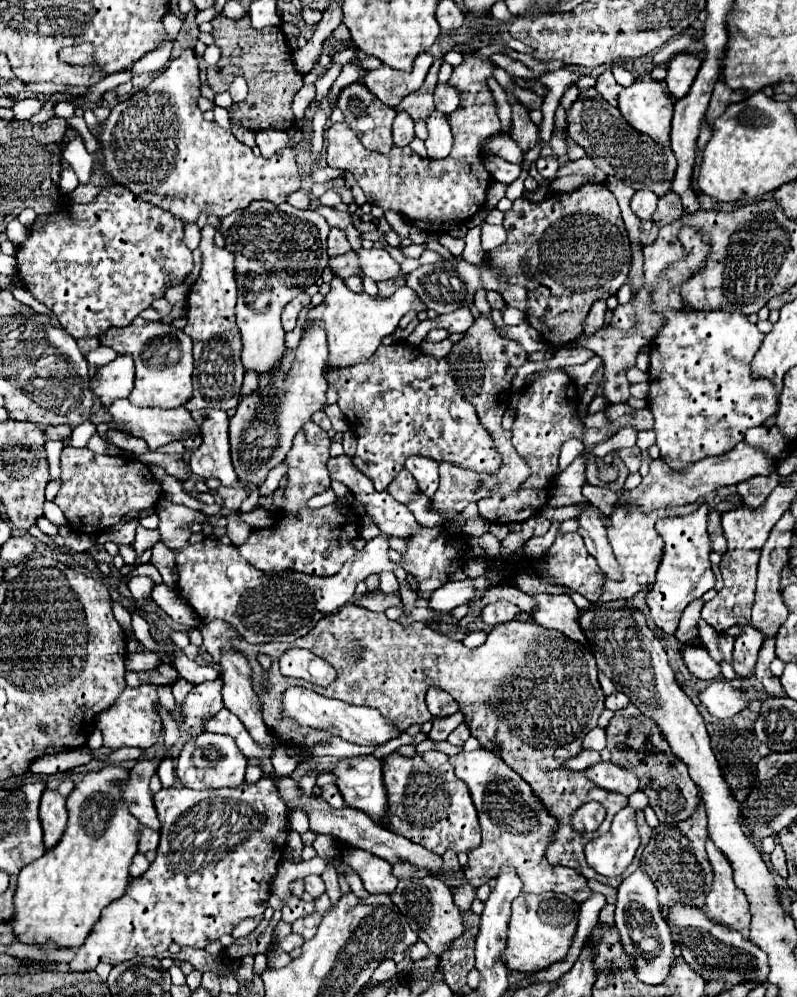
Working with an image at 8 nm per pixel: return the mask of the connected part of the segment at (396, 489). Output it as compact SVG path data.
M402 469L394 477L394 481L388 485L388 493L390 495L398 495L400 503L406 503L412 497L414 491L418 491L418 485L416 485L416 479L412 477L412 473L408 469Z

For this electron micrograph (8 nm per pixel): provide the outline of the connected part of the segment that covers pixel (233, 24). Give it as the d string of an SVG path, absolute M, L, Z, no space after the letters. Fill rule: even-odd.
M218 15L212 21L212 37L214 43L222 49L222 57L214 67L208 67L208 85L218 95L226 91L226 85L234 79L234 75L244 75L248 81L248 99L232 105L230 119L236 125L242 125L250 131L260 129L290 129L296 125L296 117L292 111L294 95L304 87L304 75L296 71L292 63L292 49L286 41L286 35L280 27L264 27L262 31L254 31L250 27L250 19L244 17L240 21L230 21L224 15Z

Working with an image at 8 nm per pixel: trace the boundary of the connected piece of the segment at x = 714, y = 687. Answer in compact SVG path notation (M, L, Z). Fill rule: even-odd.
M712 681L704 691L698 693L700 703L710 715L718 719L728 719L740 713L752 699L756 699L756 689L736 689L728 681Z

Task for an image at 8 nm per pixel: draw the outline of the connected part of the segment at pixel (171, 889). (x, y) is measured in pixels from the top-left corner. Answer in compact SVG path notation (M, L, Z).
M262 777L258 783L254 785L246 785L244 787L238 787L238 789L212 789L212 791L196 791L196 789L188 789L188 787L170 787L170 789L160 789L156 795L154 795L154 805L156 805L156 811L158 811L158 819L162 823L162 829L160 829L160 845L158 845L158 855L154 859L154 863L150 865L150 869L140 875L140 879L132 879L128 889L126 889L126 895L112 901L104 911L102 911L102 917L100 921L94 925L94 929L90 931L86 943L78 949L76 957L68 963L68 971L92 971L96 969L96 965L100 961L104 963L112 963L112 965L118 965L122 961L128 961L136 955L160 955L164 953L172 943L178 943L180 947L184 945L190 945L190 947L198 947L198 949L204 949L208 943L220 939L224 933L232 933L232 927L236 927L242 919L248 919L248 917L256 917L256 915L262 915L264 909L266 909L266 903L268 897L270 897L270 891L272 891L272 879L276 875L276 869L278 869L278 861L282 857L282 851L286 849L286 835L288 835L288 827L284 825L284 801L280 797L280 793L276 791L276 783L268 777Z

